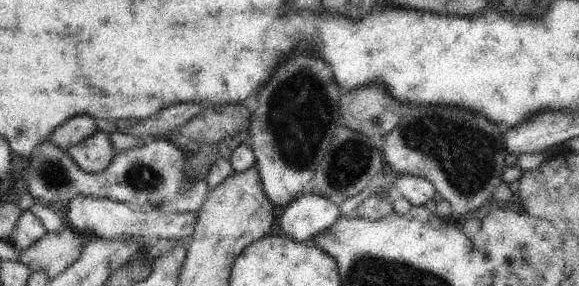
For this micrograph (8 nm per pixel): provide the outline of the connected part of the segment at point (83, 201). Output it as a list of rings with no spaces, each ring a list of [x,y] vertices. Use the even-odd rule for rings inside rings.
[[[78,194],[67,203],[64,221],[67,226],[70,226],[80,234],[93,236],[96,238],[106,238],[115,240],[118,238],[127,238],[129,236],[144,236],[151,241],[156,241],[160,238],[186,238],[193,232],[197,213],[190,212],[172,213],[165,212],[160,209],[144,209],[133,210],[130,205],[116,200],[106,198],[97,198],[94,196],[83,196]]]

